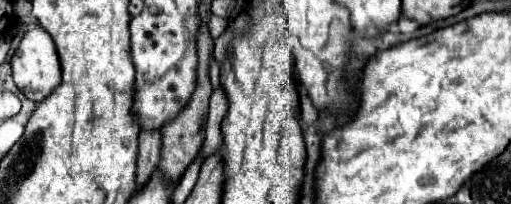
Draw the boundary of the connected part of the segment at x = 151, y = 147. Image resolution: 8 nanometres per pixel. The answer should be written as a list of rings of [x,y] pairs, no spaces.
[[[141,131],[139,135],[139,161],[137,161],[137,187],[141,187],[157,169],[161,159],[161,131]]]

